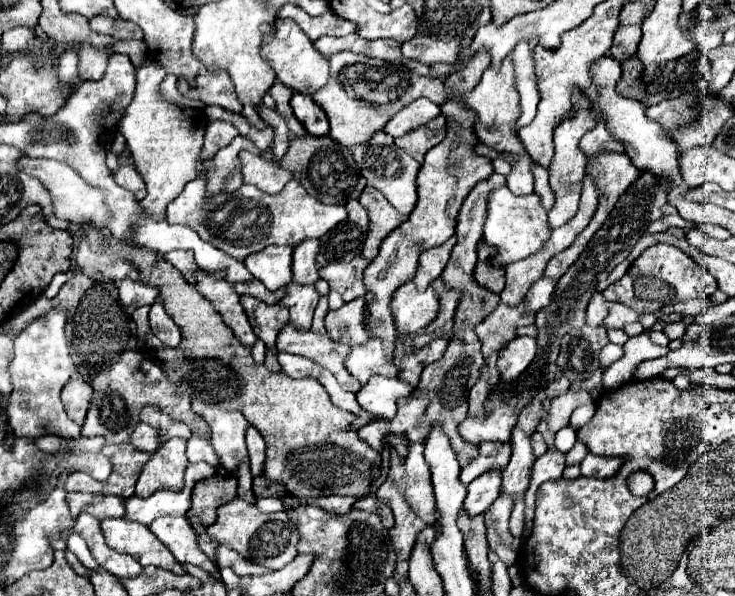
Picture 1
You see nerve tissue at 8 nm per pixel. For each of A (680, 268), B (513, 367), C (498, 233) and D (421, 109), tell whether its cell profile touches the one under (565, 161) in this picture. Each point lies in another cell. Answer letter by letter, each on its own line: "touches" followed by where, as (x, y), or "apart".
A: apart
B: apart
C: touches (548, 221)
D: apart

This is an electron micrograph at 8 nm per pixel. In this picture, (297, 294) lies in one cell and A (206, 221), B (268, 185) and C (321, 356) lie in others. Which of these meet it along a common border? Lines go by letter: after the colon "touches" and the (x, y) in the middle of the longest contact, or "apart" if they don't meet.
A: apart
B: apart
C: touches (298, 327)

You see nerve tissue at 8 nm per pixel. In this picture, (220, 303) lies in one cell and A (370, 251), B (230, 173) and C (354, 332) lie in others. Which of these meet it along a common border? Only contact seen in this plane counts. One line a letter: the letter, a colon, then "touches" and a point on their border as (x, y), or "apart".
A: apart
B: apart
C: apart

